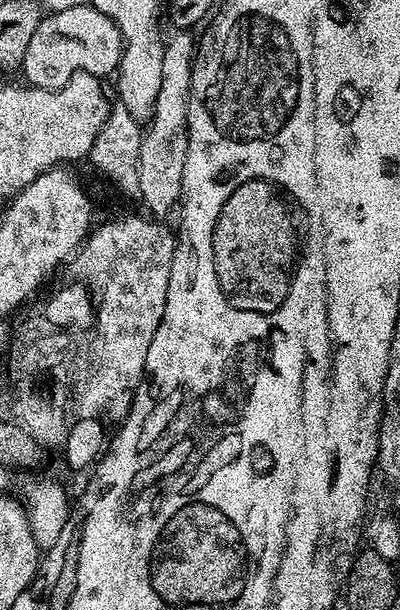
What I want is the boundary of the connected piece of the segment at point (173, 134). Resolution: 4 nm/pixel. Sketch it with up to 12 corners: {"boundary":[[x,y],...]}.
{"boundary":[[192,32],[164,42],[163,83],[141,134],[141,201],[180,202]]}

